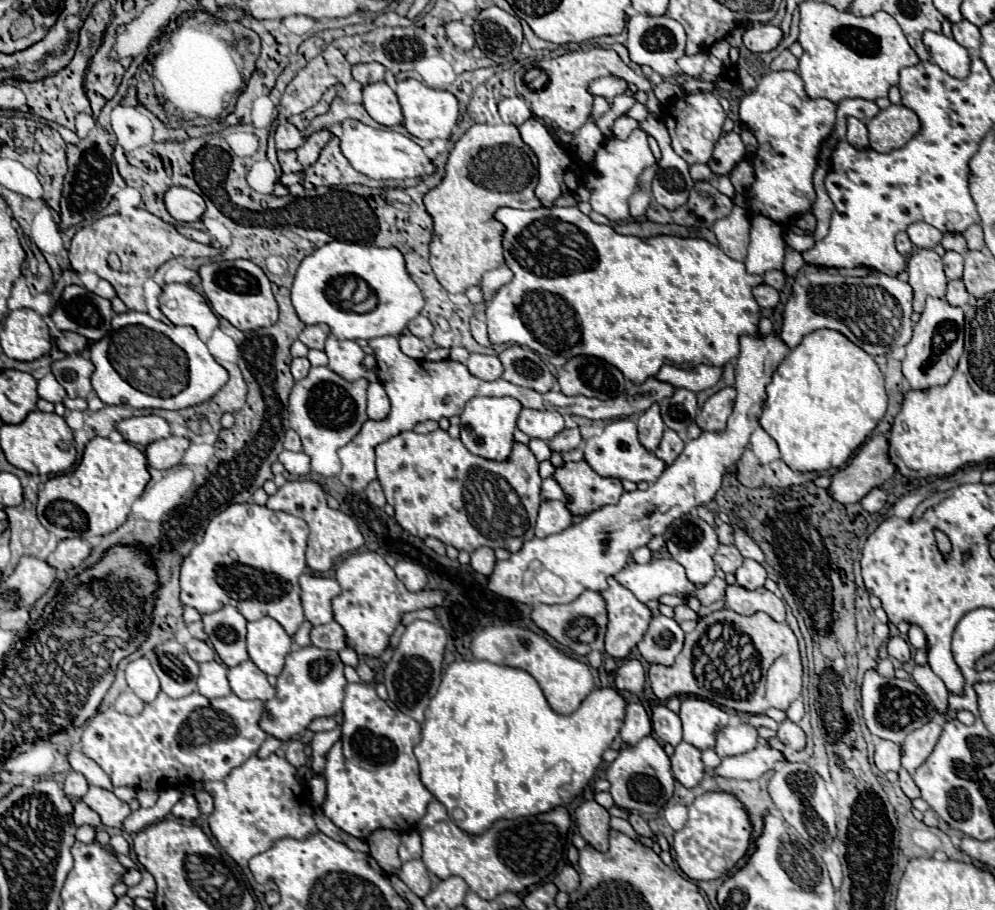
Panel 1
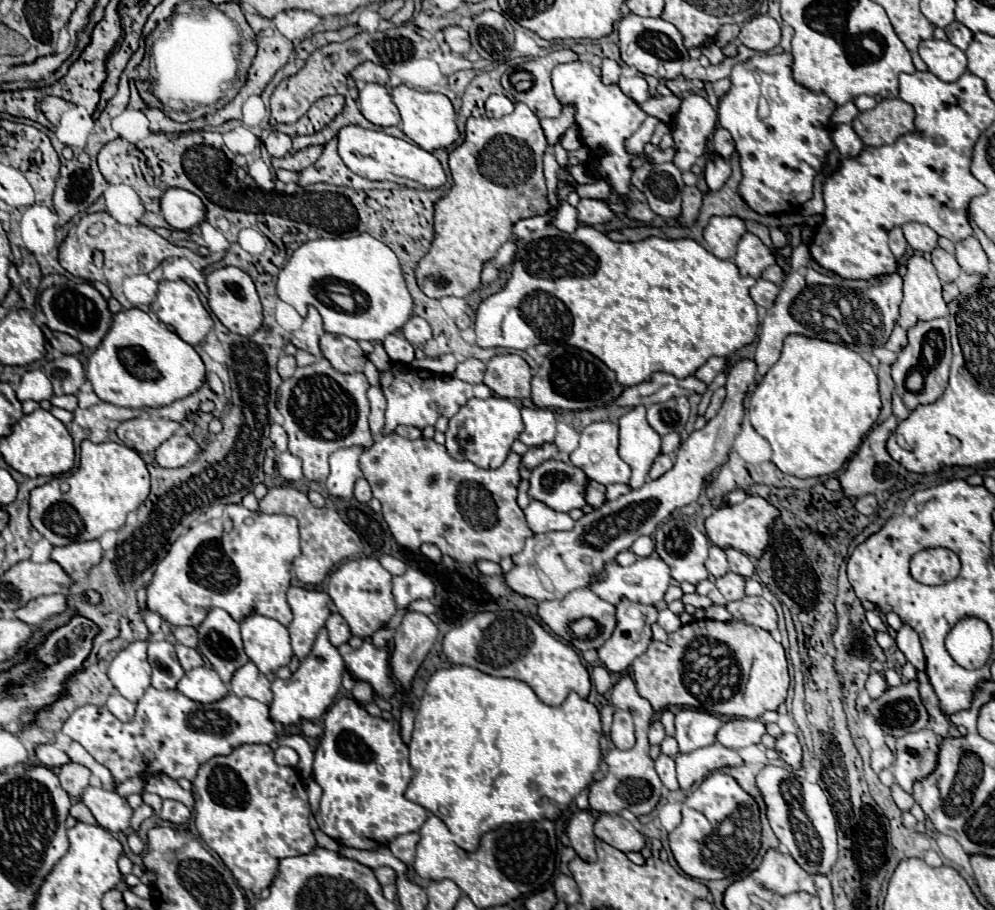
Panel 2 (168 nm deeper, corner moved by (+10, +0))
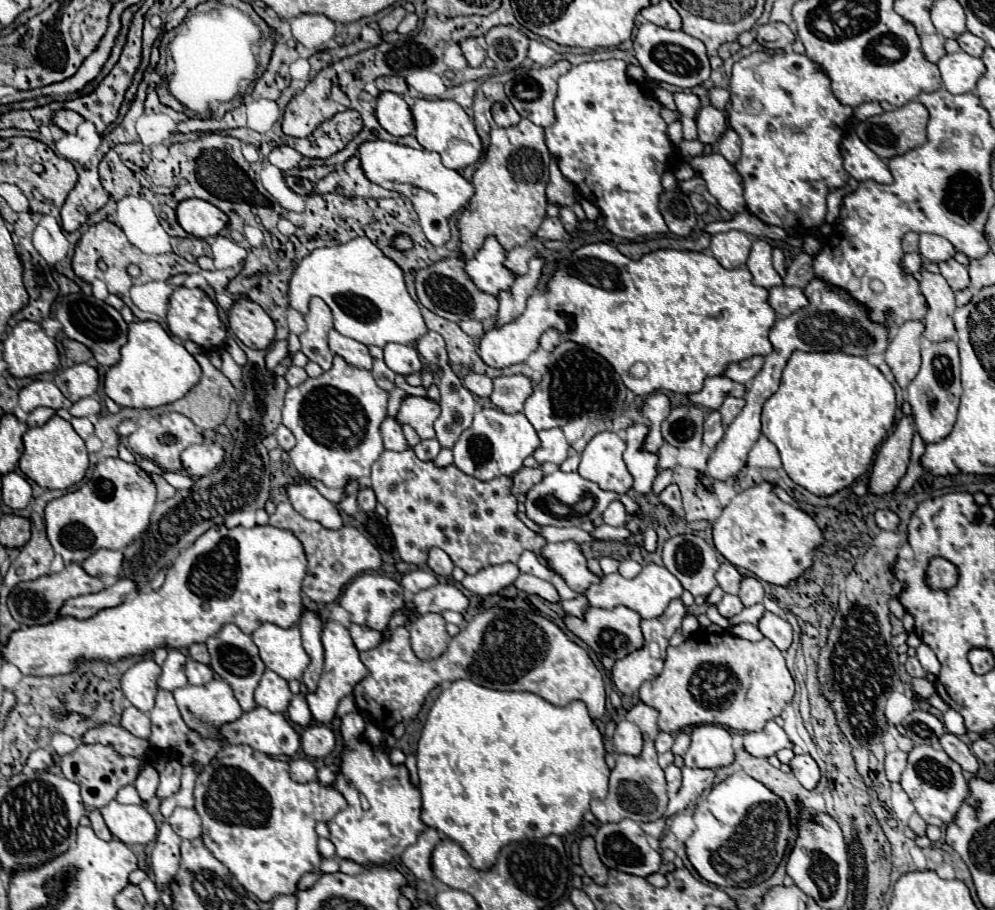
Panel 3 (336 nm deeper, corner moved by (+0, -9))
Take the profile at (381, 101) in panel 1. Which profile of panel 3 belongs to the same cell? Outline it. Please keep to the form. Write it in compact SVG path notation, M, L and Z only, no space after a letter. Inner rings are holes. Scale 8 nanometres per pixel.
M380 93L376 105L378 123L396 137L406 137L414 131L414 119L408 103L402 95L396 93Z

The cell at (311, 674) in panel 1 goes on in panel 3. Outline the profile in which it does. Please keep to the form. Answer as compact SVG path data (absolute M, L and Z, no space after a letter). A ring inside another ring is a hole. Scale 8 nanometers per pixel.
M336 621L324 623L322 645L324 645L324 671L322 671L318 689L314 693L308 693L306 701L308 701L308 707L310 707L316 723L330 723L336 715L336 707L338 707L340 699L346 695L352 695L354 685L360 683L368 675L368 669L360 661L360 653L356 651L352 637L348 635L348 629L342 623L336 623Z

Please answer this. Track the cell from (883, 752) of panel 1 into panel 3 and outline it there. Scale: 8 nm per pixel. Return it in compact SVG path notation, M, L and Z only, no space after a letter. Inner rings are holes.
M904 751L888 753L886 755L886 777L888 777L888 781L898 781L906 763L908 763L908 755Z

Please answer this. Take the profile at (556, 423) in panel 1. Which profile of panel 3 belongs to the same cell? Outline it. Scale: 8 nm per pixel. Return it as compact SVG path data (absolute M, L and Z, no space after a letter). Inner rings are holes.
M548 429L548 431L540 431L538 433L540 437L540 447L534 451L534 459L538 463L556 463L560 465L566 455L568 455L568 443L564 439L564 433L562 429Z

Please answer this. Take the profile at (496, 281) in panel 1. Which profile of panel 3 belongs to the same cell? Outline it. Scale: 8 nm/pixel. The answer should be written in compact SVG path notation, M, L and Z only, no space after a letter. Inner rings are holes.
M552 217L552 219L544 219L544 223L540 225L540 229L538 229L538 233L536 233L536 237L538 239L562 239L564 237L564 225L560 223L560 219L558 217Z

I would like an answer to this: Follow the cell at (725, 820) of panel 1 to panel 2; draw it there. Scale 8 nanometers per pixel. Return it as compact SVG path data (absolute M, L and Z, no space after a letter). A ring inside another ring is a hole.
M714 772L714 774L708 774L704 778L704 782L692 790L688 796L686 796L686 802L682 806L682 822L680 826L670 832L670 850L678 862L678 866L682 868L684 874L692 876L692 878L698 878L698 880L718 880L718 878L728 878L728 876L734 876L738 874L742 868L746 868L754 856L758 854L758 848L760 848L760 816L758 816L758 806L754 802L754 798L750 794L746 794L732 776L724 774L724 772ZM724 820L732 820L736 830L734 834L718 834L718 828Z

